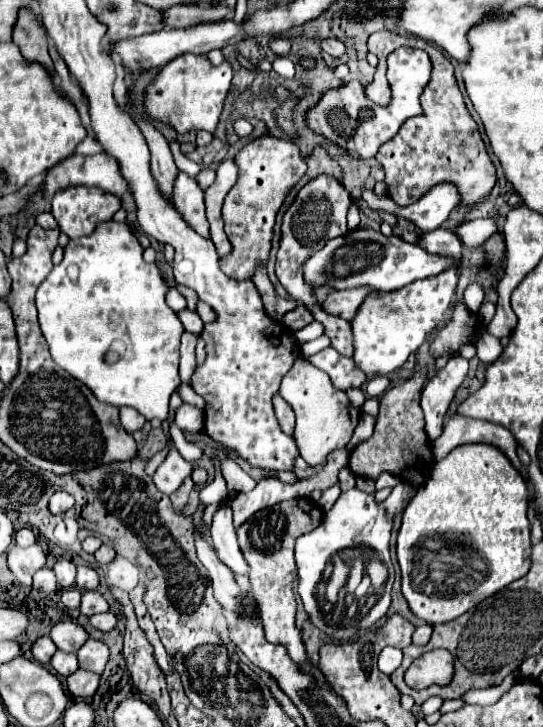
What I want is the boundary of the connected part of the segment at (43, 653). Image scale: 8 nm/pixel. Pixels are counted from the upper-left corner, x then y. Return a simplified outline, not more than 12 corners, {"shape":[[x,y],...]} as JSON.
{"shape":[[48,636],[38,638],[32,654],[40,664],[48,664],[56,646]]}

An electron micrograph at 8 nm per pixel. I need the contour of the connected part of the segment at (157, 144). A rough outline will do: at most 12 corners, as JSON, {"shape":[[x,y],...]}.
{"shape":[[136,120],[148,148],[158,188],[174,200],[174,164],[170,144],[148,122]]}

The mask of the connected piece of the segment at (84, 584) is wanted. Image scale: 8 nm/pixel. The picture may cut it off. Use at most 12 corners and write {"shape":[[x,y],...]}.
{"shape":[[78,566],[76,586],[82,592],[96,590],[98,572]]}

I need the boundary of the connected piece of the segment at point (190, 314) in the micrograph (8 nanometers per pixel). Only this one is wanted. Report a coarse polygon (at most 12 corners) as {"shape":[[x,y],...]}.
{"shape":[[194,310],[178,312],[186,332],[202,332],[202,320]]}

